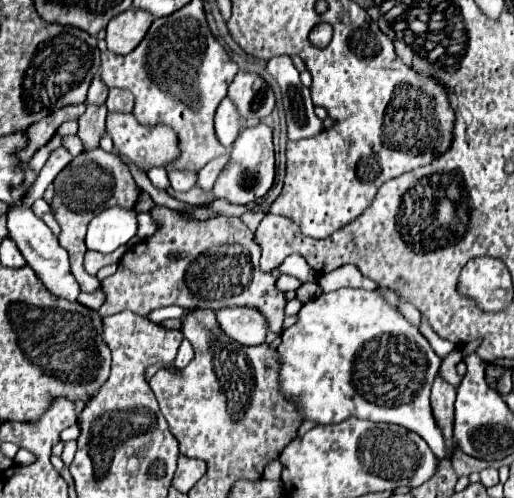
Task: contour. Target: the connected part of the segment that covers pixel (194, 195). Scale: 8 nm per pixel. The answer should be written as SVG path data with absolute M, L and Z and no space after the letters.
M192 188L192 190L188 190L188 192L176 192L176 190L168 190L168 194L170 196L174 196L176 200L182 200L182 202L188 202L188 204L208 204L208 202L212 202L214 200L214 196L212 194L204 194L202 190L198 190L198 188Z

